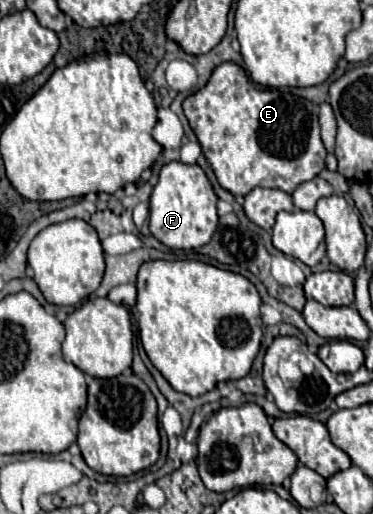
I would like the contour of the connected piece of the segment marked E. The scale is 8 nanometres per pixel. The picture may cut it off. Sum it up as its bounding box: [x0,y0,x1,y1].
[183,62,327,196]

